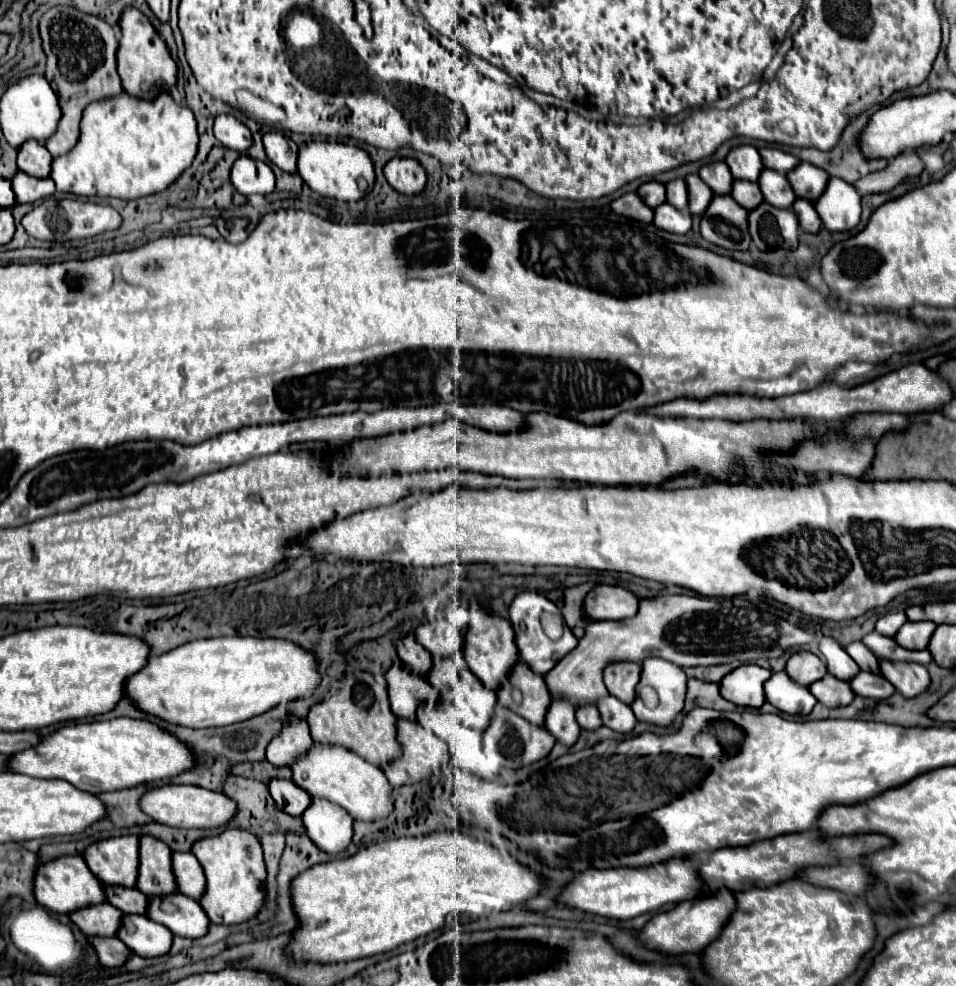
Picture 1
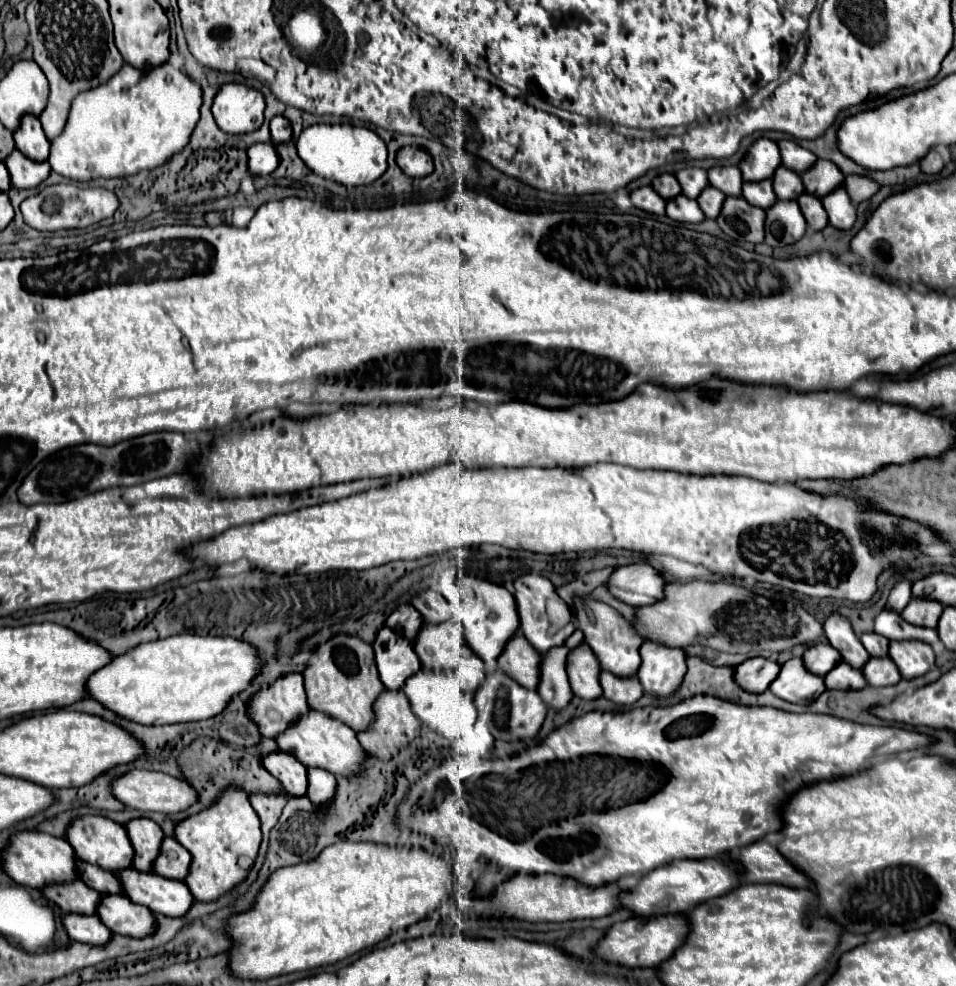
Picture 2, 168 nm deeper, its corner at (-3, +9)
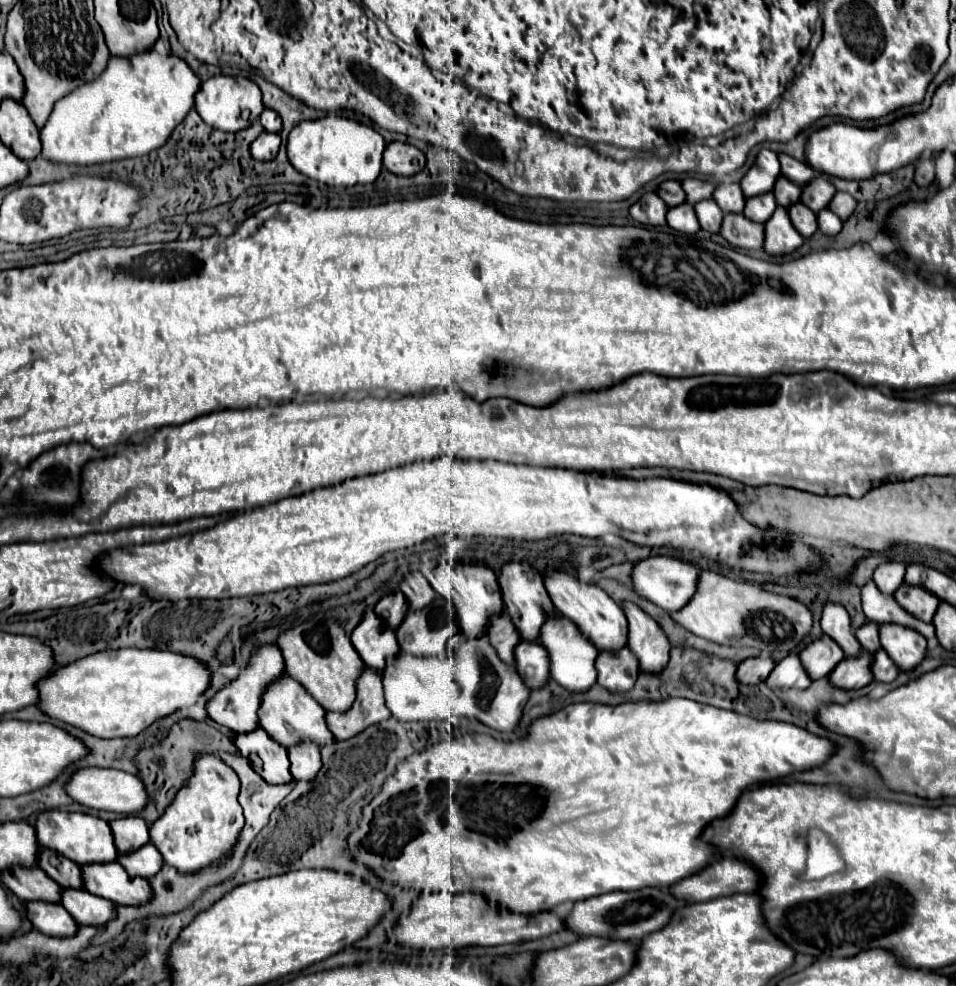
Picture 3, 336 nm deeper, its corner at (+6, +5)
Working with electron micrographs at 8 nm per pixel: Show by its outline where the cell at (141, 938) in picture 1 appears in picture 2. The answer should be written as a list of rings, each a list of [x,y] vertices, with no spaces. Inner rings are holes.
[[[102,895],[96,915],[112,933],[126,937],[148,937],[156,929],[152,911],[132,903],[126,895]]]

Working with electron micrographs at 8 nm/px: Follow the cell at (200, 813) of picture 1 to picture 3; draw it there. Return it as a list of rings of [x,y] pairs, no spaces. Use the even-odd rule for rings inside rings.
[[[95,767],[81,769],[71,777],[71,781],[67,783],[65,789],[77,803],[83,803],[93,809],[123,813],[123,815],[137,813],[137,811],[145,809],[149,803],[149,793],[147,793],[143,781],[137,775],[119,771],[119,769],[95,769]]]

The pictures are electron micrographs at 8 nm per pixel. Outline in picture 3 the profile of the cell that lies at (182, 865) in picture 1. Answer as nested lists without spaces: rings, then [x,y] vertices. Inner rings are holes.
[[[153,843],[141,847],[137,853],[131,853],[129,857],[121,857],[121,853],[119,853],[117,861],[127,869],[129,875],[147,877],[147,879],[155,877],[163,867],[163,857]]]

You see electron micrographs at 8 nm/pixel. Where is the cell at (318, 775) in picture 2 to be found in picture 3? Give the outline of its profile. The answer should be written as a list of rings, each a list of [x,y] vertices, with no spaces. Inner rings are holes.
[[[295,745],[289,749],[289,761],[291,761],[291,775],[297,781],[311,781],[317,777],[321,769],[321,757],[319,749],[315,745]]]

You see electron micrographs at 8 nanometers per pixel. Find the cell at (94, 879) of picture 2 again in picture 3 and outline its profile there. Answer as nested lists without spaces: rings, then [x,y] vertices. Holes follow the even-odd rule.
[[[41,847],[41,869],[65,889],[85,889],[81,867],[53,849]]]

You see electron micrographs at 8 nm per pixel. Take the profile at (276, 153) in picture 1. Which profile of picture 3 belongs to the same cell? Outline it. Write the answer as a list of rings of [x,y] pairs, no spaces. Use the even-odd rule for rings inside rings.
[[[265,109],[265,111],[261,113],[261,125],[263,125],[263,129],[265,129],[267,133],[279,133],[279,131],[281,131],[281,117],[279,117],[275,111]]]

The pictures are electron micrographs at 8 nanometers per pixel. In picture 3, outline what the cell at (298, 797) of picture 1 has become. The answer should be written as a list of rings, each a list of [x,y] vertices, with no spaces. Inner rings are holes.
[[[257,729],[249,735],[237,735],[235,745],[267,783],[283,785],[293,781],[287,751],[281,745],[273,743],[273,739],[263,729]]]

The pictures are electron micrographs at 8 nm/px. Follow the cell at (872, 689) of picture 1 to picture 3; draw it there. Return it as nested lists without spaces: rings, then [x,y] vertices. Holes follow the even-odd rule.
[[[879,649],[879,651],[873,655],[871,673],[873,673],[873,681],[891,683],[891,681],[899,675],[899,669],[893,665],[893,661],[889,659],[889,655],[887,655],[883,649]]]

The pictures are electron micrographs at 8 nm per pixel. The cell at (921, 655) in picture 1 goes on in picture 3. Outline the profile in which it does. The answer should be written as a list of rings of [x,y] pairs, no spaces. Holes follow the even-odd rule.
[[[869,581],[863,587],[861,597],[863,597],[863,613],[865,613],[865,617],[867,617],[869,623],[875,623],[875,625],[897,623],[897,625],[903,625],[903,627],[909,627],[909,629],[919,631],[927,641],[935,635],[935,629],[933,629],[931,623],[923,623],[923,621],[917,621],[917,619],[909,617],[897,605],[897,601],[893,597],[881,595],[873,581]]]

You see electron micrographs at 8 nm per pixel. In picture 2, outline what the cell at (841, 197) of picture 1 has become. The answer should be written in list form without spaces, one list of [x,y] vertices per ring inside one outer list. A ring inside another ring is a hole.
[[[838,187],[834,193],[826,195],[822,199],[822,205],[824,205],[826,213],[828,213],[828,221],[830,221],[832,227],[846,231],[846,229],[850,229],[854,225],[856,207],[850,201],[850,197],[848,197],[844,187]]]

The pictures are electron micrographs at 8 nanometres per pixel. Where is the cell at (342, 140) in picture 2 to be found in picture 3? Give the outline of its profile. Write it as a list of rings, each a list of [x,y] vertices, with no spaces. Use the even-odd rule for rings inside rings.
[[[323,117],[317,121],[303,121],[291,129],[287,141],[287,155],[291,165],[299,173],[333,187],[373,183],[381,173],[383,149],[385,141],[375,129],[343,117]]]

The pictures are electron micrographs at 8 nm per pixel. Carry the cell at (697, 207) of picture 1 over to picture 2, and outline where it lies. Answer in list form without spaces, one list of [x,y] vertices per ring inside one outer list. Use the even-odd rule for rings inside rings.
[[[706,187],[706,191],[702,191],[702,195],[698,197],[698,205],[704,211],[706,217],[716,219],[718,213],[722,211],[722,201],[726,199],[724,193],[718,193],[718,189],[714,187]]]

